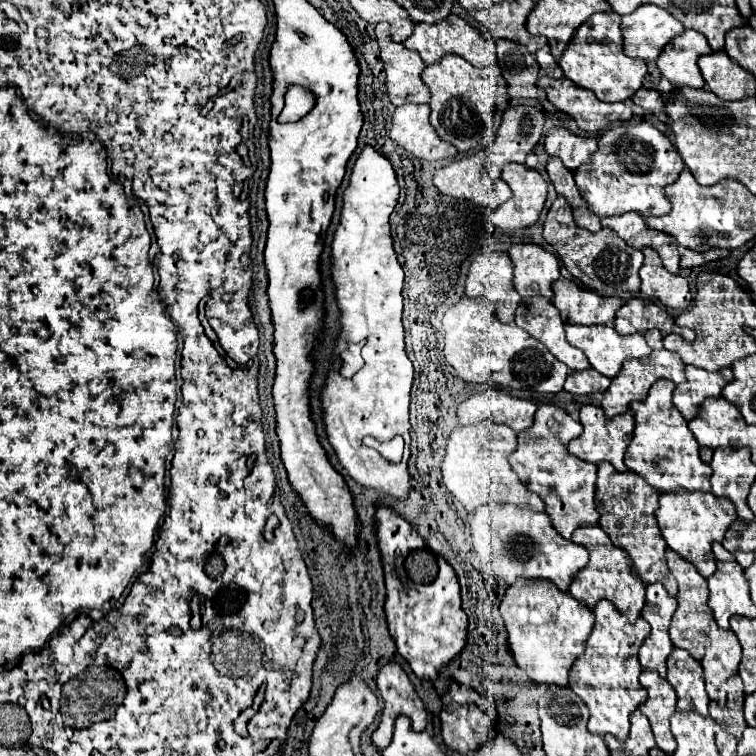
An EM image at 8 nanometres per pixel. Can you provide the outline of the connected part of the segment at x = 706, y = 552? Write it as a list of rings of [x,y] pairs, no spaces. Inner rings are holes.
[[[670,493],[660,495],[660,507],[656,509],[656,521],[668,547],[680,557],[690,561],[702,577],[710,577],[716,571],[712,543],[722,541],[730,525],[736,521],[734,505],[728,499],[714,499],[710,493]]]

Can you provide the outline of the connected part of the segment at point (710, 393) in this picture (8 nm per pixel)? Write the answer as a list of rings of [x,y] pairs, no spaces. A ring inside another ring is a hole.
[[[686,365],[686,381],[676,385],[674,405],[678,407],[678,411],[688,421],[692,421],[698,415],[704,399],[720,397],[722,387],[726,383],[730,383],[732,377],[734,375],[732,375],[730,367],[726,367],[722,371],[716,371],[716,373],[710,373],[710,371]]]

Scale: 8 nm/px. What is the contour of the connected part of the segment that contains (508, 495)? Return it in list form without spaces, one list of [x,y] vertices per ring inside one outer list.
[[[478,423],[470,427],[456,427],[448,439],[446,459],[442,463],[444,485],[464,505],[466,511],[476,511],[478,505],[486,503],[514,503],[534,511],[544,511],[542,499],[532,491],[526,491],[518,477],[510,469],[508,455],[516,449],[516,435],[506,425]]]

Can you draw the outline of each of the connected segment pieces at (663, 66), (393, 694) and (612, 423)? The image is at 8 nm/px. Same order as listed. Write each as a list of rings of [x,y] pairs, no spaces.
[[[686,29],[684,33],[670,39],[658,57],[658,69],[672,85],[704,87],[702,73],[698,69],[698,57],[712,53],[706,37],[698,31]]]
[[[392,661],[386,663],[378,673],[378,693],[384,701],[382,719],[378,729],[372,735],[374,745],[382,751],[386,745],[390,745],[394,721],[400,715],[406,715],[412,721],[414,731],[424,731],[426,727],[426,707],[418,693],[414,691],[414,685],[410,683],[408,675],[400,665],[394,665]]]
[[[584,405],[580,409],[580,423],[584,427],[584,433],[578,437],[578,439],[572,439],[570,445],[568,445],[568,451],[582,459],[582,461],[588,461],[588,463],[602,463],[602,461],[608,461],[614,465],[614,469],[618,473],[624,473],[628,471],[626,465],[624,465],[624,453],[626,453],[626,447],[630,443],[630,435],[634,431],[634,419],[630,415],[618,415],[614,419],[606,419],[602,415],[602,407],[596,407],[596,405]]]

